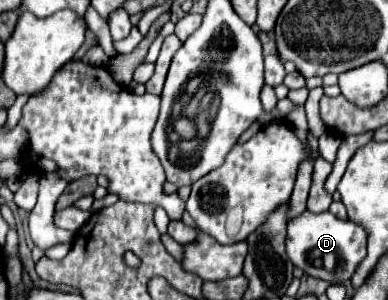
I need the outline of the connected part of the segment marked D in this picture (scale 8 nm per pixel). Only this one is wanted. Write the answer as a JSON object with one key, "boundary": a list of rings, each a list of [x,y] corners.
{"boundary":[[[303,211],[301,215],[293,217],[287,225],[287,257],[307,275],[325,279],[327,283],[345,283],[355,273],[359,261],[367,255],[367,233],[361,225],[353,221],[337,219],[333,213],[311,213]]]}

